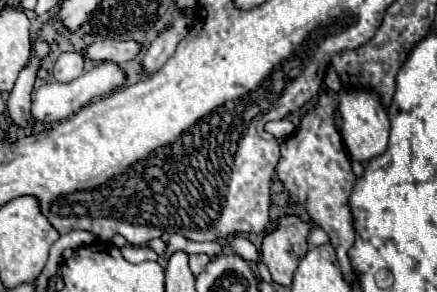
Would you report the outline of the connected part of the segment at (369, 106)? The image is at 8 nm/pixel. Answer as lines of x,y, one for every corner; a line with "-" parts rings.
357,90
357,92
339,92
339,112
343,118
341,136
351,160
367,162
387,150
389,138
389,118
385,108
381,106
379,98
371,90

